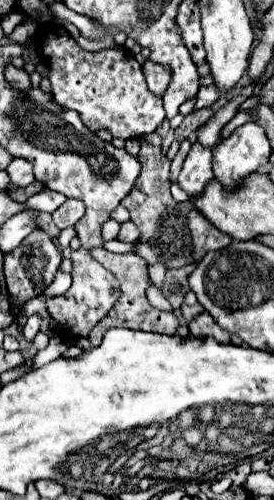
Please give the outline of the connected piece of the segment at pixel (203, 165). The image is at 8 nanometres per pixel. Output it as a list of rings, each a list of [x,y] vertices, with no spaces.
[[[194,142],[188,156],[186,156],[186,160],[184,160],[182,172],[178,176],[178,184],[192,198],[194,194],[200,194],[202,188],[206,186],[206,182],[212,180],[212,178],[214,178],[214,172],[212,172],[212,148],[202,146],[200,142]]]

